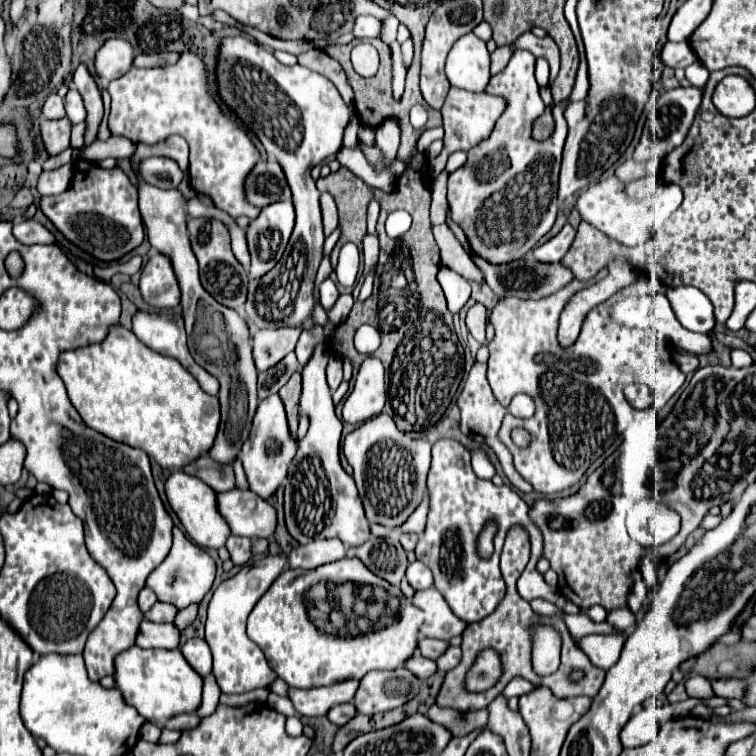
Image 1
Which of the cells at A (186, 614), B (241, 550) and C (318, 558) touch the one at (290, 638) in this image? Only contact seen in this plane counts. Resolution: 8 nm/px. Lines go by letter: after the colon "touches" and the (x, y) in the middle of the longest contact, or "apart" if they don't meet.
A: apart
B: apart
C: touches (316, 566)

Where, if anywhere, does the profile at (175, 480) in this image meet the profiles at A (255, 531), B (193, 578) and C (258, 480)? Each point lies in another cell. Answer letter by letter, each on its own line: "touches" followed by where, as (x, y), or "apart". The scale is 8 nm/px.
A: touches (223, 515)
B: touches (192, 539)
C: apart

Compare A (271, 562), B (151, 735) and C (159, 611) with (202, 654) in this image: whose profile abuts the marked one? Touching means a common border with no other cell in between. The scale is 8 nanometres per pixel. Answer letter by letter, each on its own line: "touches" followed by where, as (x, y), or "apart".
A: touches (211, 654)
B: apart
C: apart

